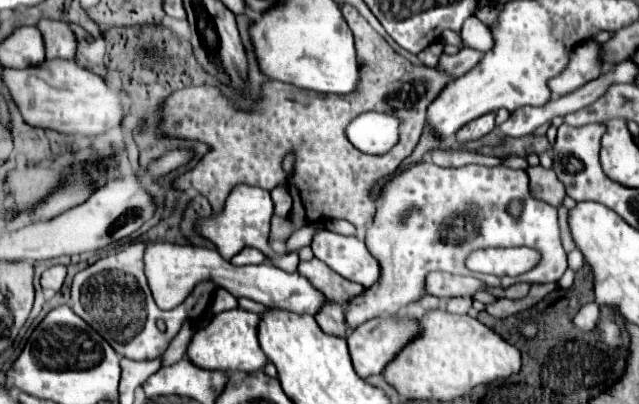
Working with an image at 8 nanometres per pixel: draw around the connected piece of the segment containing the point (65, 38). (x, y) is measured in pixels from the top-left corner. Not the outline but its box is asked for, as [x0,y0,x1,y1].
[38,19,76,59]

